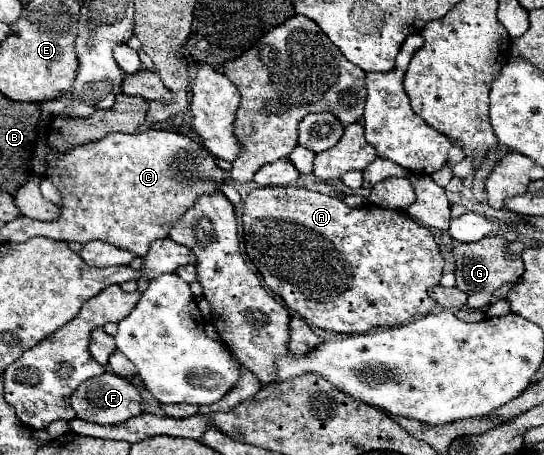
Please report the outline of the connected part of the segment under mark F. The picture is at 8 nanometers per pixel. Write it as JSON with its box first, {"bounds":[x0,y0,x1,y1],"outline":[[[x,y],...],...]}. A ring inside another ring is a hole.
{"bounds":[71,372,143,424],"outline":[[[105,372],[97,378],[85,380],[75,390],[75,394],[71,394],[71,406],[77,412],[77,418],[87,420],[87,422],[95,422],[95,424],[121,424],[129,418],[135,418],[135,416],[143,414],[141,404],[143,404],[141,390],[137,386],[133,386],[129,380],[115,376],[111,372]]]}

